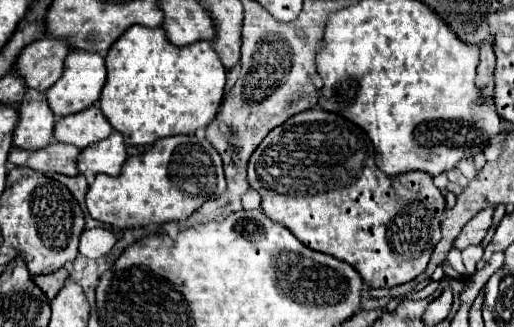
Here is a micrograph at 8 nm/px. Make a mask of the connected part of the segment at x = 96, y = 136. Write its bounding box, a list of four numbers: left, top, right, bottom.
[53,105,113,149]

